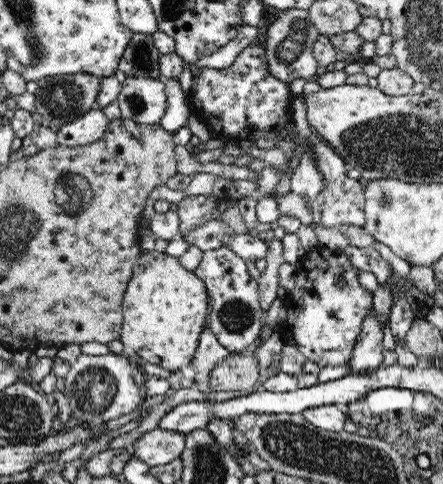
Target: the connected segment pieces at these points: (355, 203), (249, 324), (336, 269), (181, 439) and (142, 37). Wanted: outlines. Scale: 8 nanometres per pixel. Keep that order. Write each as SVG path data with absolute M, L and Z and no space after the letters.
M314 135L311 138L313 152L317 156L317 165L326 181L326 188L312 201L311 213L313 224L324 228L337 228L338 225L350 225L365 228L365 193L362 184L356 180L346 177L344 159L334 152L334 149L323 143L322 138Z
M228 246L203 252L201 263L193 272L204 281L207 293L212 296L212 312L207 315L211 331L220 345L230 353L247 353L264 326L266 311L259 299L259 281L246 269L246 262Z
M320 245L303 257L297 267L294 288L282 298L287 318L275 330L285 345L297 347L307 360L316 362L321 369L350 362L362 320L372 310L373 295L360 286L359 271L344 251Z
M157 427L141 434L133 448L133 454L148 466L163 465L180 458L185 449L185 437L181 432Z
M134 32L126 46L119 63L119 75L140 78L161 78L159 59L161 54L156 50L152 34Z

